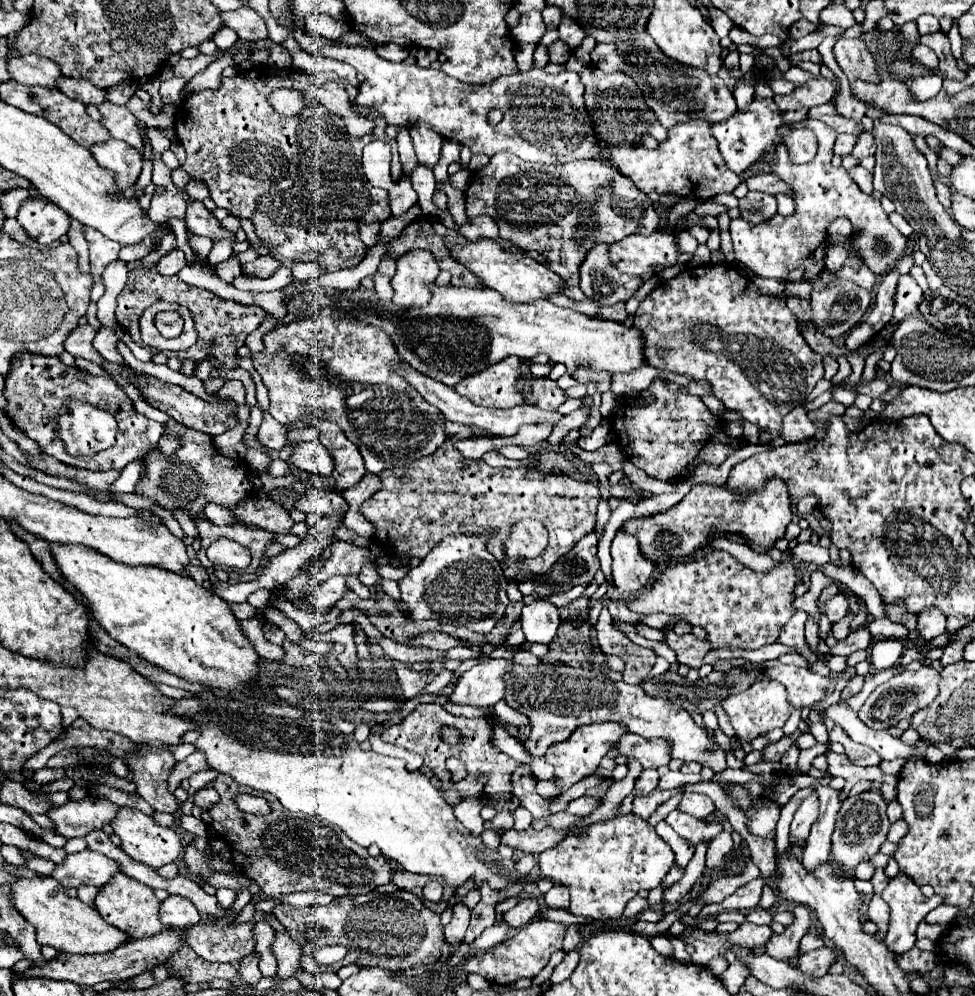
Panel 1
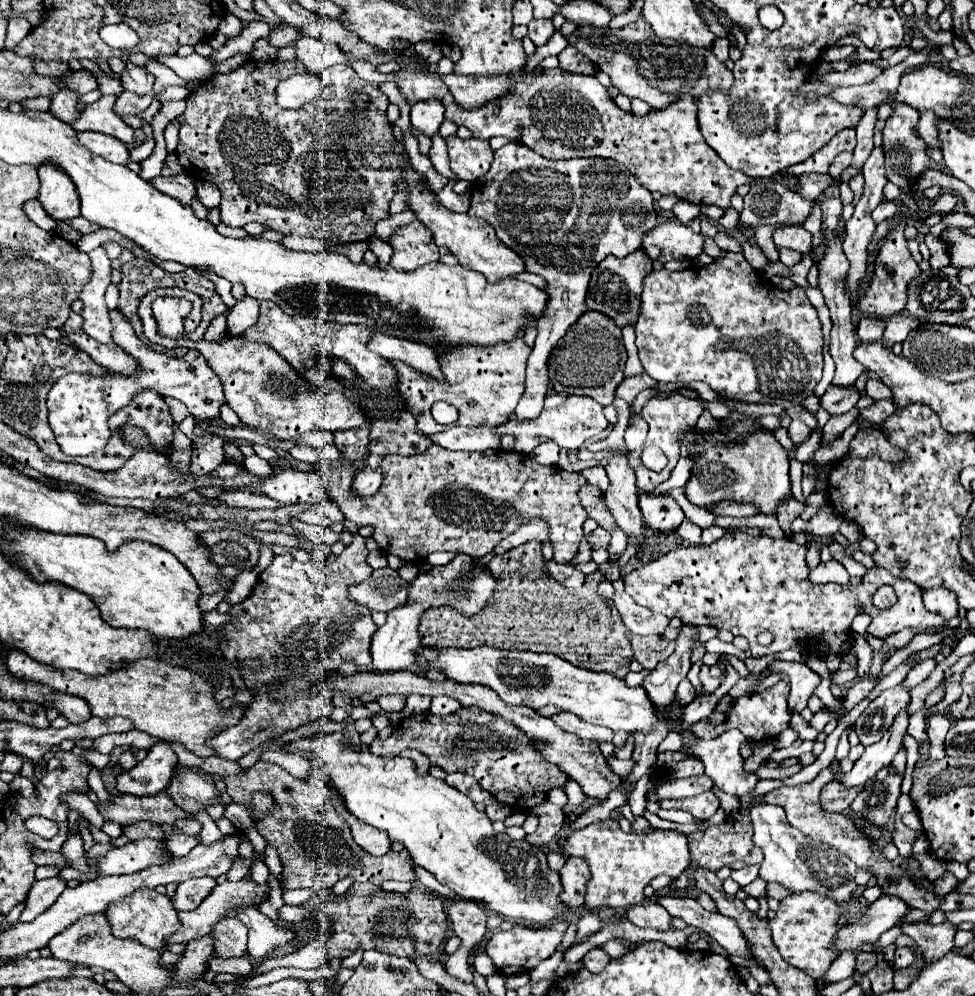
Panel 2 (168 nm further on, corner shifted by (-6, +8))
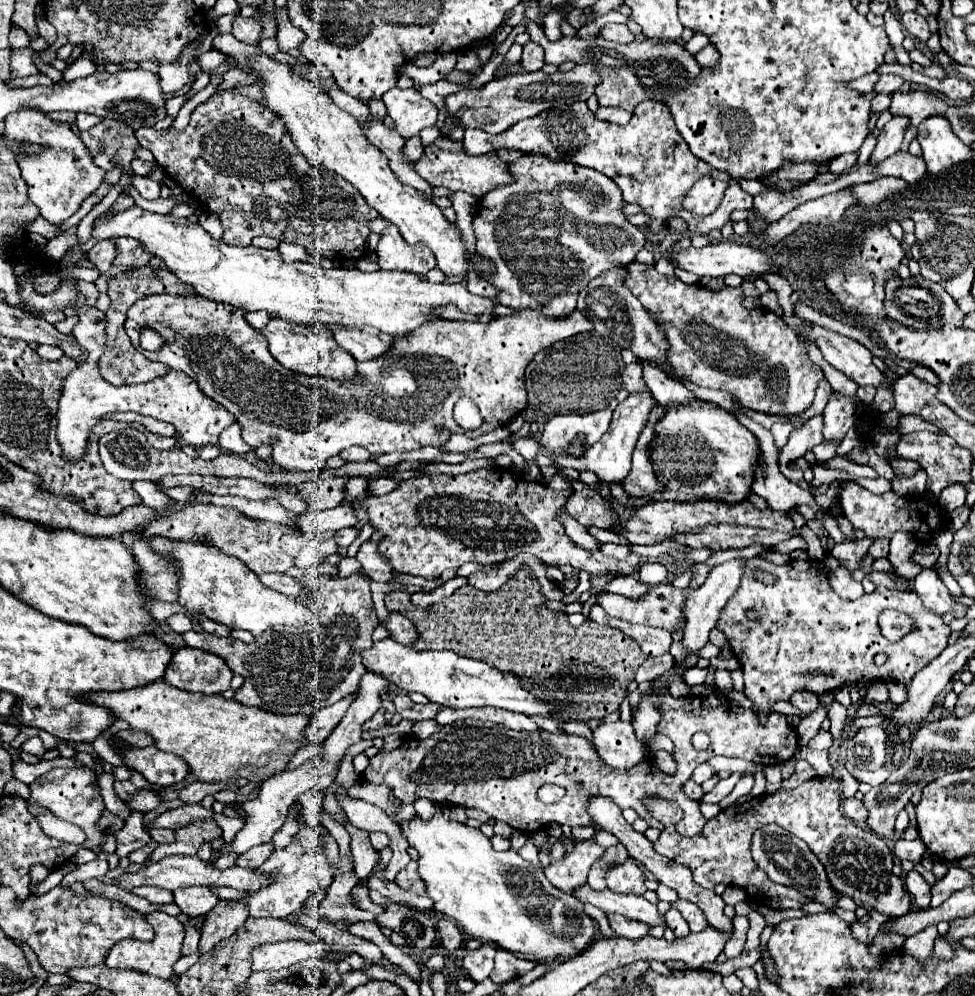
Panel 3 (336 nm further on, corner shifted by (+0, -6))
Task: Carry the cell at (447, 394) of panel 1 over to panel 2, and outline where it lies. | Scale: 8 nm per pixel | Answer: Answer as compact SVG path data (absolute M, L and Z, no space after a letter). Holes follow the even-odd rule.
M378 332L370 338L370 350L380 354L382 358L404 362L404 364L412 366L414 370L418 370L426 376L432 376L438 382L444 382L444 376L442 376L442 370L440 370L440 364L436 360L434 352L430 352L430 348L426 348L424 344L400 340L400 338Z

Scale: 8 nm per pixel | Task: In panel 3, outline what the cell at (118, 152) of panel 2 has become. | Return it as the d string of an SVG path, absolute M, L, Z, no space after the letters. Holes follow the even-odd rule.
M20 108L18 112L12 112L4 118L4 138L14 142L18 148L22 144L38 144L44 146L38 154L22 154L16 152L18 166L22 170L22 178L28 184L28 196L38 206L40 214L60 226L66 218L70 218L80 204L102 184L104 170L96 168L92 158L88 158L88 152L84 150L82 140L78 134L68 126L68 122L58 122L48 118L46 112L36 108Z

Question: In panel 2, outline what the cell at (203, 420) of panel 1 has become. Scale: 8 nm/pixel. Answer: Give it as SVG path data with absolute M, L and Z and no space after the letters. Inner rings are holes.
M76 332L76 334L68 334L68 338L86 354L90 354L90 358L94 362L98 362L100 366L104 366L110 372L122 374L122 376L132 376L138 374L138 360L134 356L130 356L126 350L122 350L116 344L98 344L96 340L90 340L90 336L86 336L84 332Z

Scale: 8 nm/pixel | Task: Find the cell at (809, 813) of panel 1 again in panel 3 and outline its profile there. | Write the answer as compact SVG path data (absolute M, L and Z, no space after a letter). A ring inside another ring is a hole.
M848 798L848 800L844 802L844 812L846 812L846 816L852 818L852 820L866 822L866 818L868 818L868 812L866 812L864 804L858 802L856 798Z

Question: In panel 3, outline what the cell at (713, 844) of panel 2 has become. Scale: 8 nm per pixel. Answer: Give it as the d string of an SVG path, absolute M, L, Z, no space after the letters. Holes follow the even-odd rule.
M816 776L808 782L804 782L802 786L794 788L794 790L780 790L776 794L762 794L758 798L750 798L748 802L742 804L734 804L726 810L722 810L716 818L710 818L706 822L706 826L702 828L702 832L698 836L686 838L680 836L672 826L664 828L660 838L654 842L654 850L666 858L672 858L674 862L680 862L684 866L688 866L694 874L694 882L698 882L704 888L710 888L710 884L728 884L728 886L740 886L746 890L746 894L750 896L750 900L758 906L768 906L774 910L788 910L788 908L802 908L804 902L810 902L806 898L796 898L798 894L788 892L786 886L774 886L766 874L762 870L758 870L756 862L750 856L750 842L752 842L752 834L756 828L762 828L766 824L778 824L786 830L790 830L794 836L802 838L808 848L818 856L820 864L824 866L826 874L828 874L828 882L832 886L832 890L836 890L836 894L840 896L850 896L856 906L866 908L868 912L880 912L888 918L898 918L910 912L912 900L908 890L904 888L902 880L898 876L892 874L892 866L894 866L894 854L890 850L890 846L872 830L868 828L860 828L856 826L848 816L844 816L842 812L842 794L840 794L840 780L836 780L834 776Z

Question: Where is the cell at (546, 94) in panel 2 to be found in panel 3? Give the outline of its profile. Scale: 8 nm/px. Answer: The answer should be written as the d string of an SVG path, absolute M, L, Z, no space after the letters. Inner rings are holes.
M644 100L644 102L640 102L636 108L634 108L634 114L632 114L632 118L630 118L630 122L626 124L626 126L616 126L616 124L608 124L608 122L602 122L602 120L596 120L594 116L592 116L592 112L588 110L588 106L586 106L586 102L576 102L576 106L560 106L560 110L546 110L544 114L538 114L536 118L530 118L530 120L522 120L522 122L518 122L516 126L512 126L512 130L506 130L504 134L496 134L496 136L492 136L492 134L484 134L482 130L472 130L472 128L468 128L466 130L466 134L464 134L464 148L466 148L466 152L470 154L470 156L480 156L480 154L488 154L488 152L496 152L496 150L500 150L500 148L514 148L514 150L522 150L524 154L534 154L534 152L544 152L544 154L548 154L550 158L556 158L556 160L560 160L560 158L570 158L572 162L580 162L582 166L588 166L588 168L594 168L594 170L598 170L598 172L602 172L602 174L606 174L608 178L612 178L616 184L618 184L618 188L620 188L620 192L622 192L622 198L624 198L624 204L638 204L638 206L642 206L642 210L644 210L644 214L648 214L650 216L650 222L646 224L646 230L650 232L650 234L660 234L662 230L666 230L668 228L668 220L670 218L674 218L674 216L680 216L684 222L686 222L686 226L688 226L688 232L690 234L708 234L710 230L714 230L714 228L722 228L728 220L730 220L730 214L732 214L732 210L736 210L736 208L742 208L742 210L750 210L752 208L752 196L750 194L746 194L740 186L738 186L738 182L734 182L732 178L728 178L728 176L724 176L722 172L718 172L716 168L712 168L712 166L708 166L706 162L702 162L700 158L696 158L690 150L688 150L688 144L684 142L684 138L680 138L680 134L676 134L676 126L674 126L674 122L672 122L672 116L668 114L668 110L664 110L664 104L662 102L654 102L654 100ZM702 176L712 176L712 178L728 178L730 180L730 186L726 188L726 194L724 194L724 200L722 200L722 204L718 206L718 210L712 214L712 216L694 216L694 214L690 214L690 212L686 212L684 208L682 208L682 198L684 198L684 194L696 184L696 180L698 178L702 178Z

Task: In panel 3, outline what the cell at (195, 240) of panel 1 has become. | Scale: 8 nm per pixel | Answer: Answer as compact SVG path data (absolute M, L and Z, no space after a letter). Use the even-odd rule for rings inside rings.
M128 186L127 188L128 194L134 198L134 204L136 206L140 206L140 208L144 208L144 210L150 210L150 212L160 212L160 214L168 214L174 206L176 206L176 198L174 196L170 196L170 198L156 198L156 200L144 200L142 196L138 193L138 191L132 186Z

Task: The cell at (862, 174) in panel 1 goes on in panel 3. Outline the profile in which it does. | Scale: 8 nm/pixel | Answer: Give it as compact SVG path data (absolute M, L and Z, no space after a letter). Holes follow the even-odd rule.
M894 116L882 130L880 130L880 136L878 136L878 144L876 144L876 150L872 154L872 162L878 162L878 160L884 160L888 156L892 156L894 152L900 150L902 146L902 138L904 138L904 132L908 128L910 120L904 118L904 116Z

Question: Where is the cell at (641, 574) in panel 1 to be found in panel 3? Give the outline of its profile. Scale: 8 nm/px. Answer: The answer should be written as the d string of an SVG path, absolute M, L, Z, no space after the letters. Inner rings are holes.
M642 390L642 392L634 392L630 394L624 402L620 402L614 408L614 416L612 416L612 424L608 428L608 432L596 442L592 444L584 456L574 458L567 454L551 454L550 459L562 467L574 468L574 470L592 470L598 478L608 480L608 482L622 482L628 476L630 470L630 458L636 446L636 440L640 436L640 432L644 430L646 422L648 422L648 414L650 410L656 406L658 402L654 400L654 396L650 394L650 390Z

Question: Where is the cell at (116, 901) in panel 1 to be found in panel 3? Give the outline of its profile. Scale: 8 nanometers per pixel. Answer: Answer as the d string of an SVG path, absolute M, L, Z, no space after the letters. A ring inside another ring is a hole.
M162 912L148 914L146 918L152 924L152 928L156 930L156 938L152 942L136 942L136 940L118 942L110 950L110 954L106 958L106 966L112 968L112 970L128 968L128 970L136 970L136 972L142 972L142 974L150 974L150 976L156 976L156 978L170 980L174 976L172 968L174 968L176 960L182 956L180 948L182 948L182 940L184 940L184 926L174 916L162 914Z

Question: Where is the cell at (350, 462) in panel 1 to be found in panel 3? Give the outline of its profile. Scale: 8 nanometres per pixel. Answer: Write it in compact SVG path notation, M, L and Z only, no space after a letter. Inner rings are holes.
M352 446L352 448L344 450L340 456L342 456L346 462L366 462L366 460L372 458L372 454L370 454L366 448L360 448L360 446Z

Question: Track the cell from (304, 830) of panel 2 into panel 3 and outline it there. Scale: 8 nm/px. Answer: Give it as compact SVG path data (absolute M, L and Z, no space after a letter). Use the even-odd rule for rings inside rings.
M410 862L398 876L396 876L396 884L402 890L414 892L414 894L424 894L426 892L426 884L424 880L418 876L418 862Z

